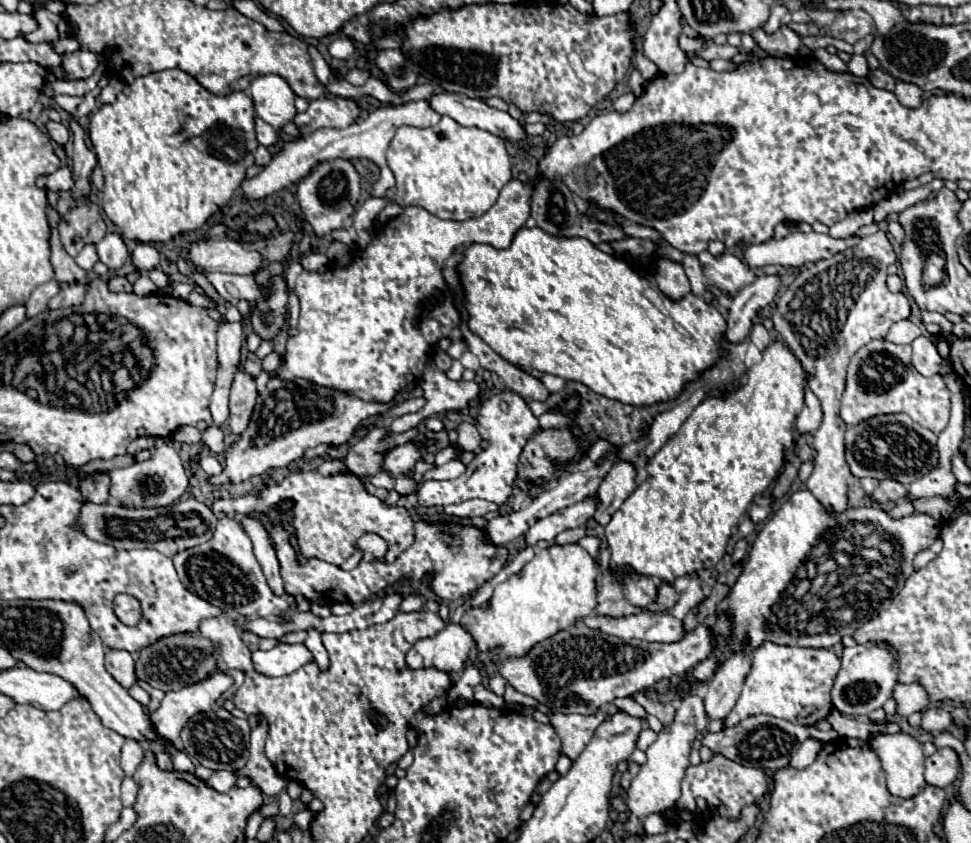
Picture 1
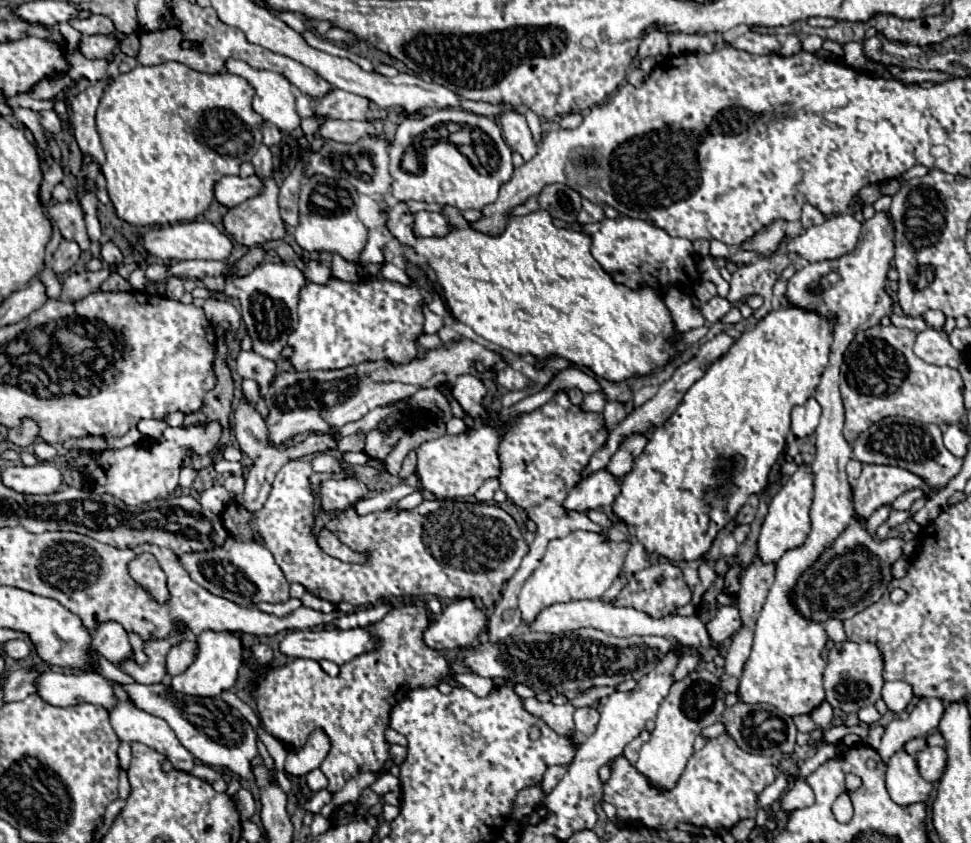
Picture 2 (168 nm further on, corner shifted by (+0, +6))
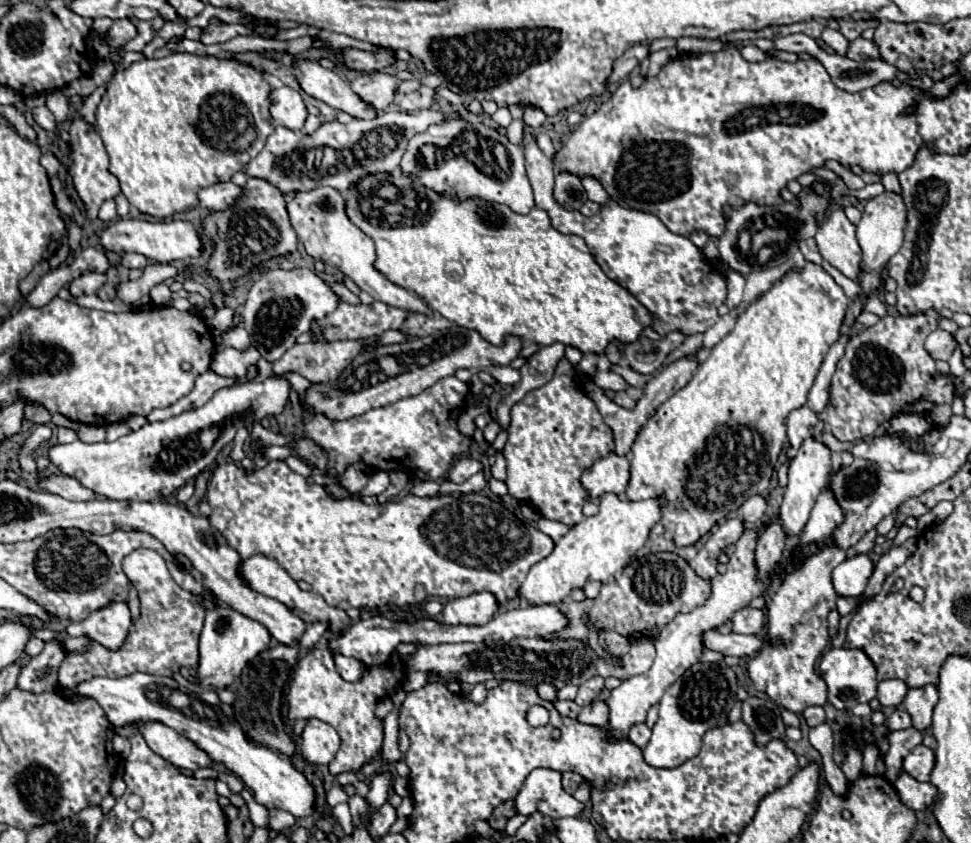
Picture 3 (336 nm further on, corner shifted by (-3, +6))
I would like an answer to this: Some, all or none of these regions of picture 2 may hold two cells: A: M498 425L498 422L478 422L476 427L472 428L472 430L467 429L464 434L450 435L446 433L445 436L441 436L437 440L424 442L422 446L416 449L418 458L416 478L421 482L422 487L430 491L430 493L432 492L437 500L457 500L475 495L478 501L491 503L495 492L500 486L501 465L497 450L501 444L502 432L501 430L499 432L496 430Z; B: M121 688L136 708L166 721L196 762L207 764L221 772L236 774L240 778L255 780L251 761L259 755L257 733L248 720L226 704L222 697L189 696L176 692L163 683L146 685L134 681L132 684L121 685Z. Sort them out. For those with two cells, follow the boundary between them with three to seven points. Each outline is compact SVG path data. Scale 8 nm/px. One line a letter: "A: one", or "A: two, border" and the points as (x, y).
A: two, border (498, 477), (493, 476), (487, 479), (475, 494)
B: one

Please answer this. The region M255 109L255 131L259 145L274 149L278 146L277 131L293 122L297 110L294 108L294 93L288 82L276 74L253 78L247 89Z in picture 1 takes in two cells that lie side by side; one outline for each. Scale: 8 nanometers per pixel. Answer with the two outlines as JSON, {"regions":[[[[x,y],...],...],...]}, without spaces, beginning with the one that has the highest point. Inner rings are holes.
{"regions":[[[[268,74],[255,77],[247,91],[252,97],[255,115],[262,118],[263,122],[277,130],[293,122],[297,115],[294,108],[297,94],[290,89],[282,76]]],[[[255,115],[254,117],[255,121],[255,131],[257,135],[257,140],[259,142],[259,145],[262,145],[269,149],[274,149],[274,144],[278,146],[279,144],[279,138],[277,134],[277,129],[274,129],[273,126],[270,126],[270,124],[263,122],[262,118]]]]}

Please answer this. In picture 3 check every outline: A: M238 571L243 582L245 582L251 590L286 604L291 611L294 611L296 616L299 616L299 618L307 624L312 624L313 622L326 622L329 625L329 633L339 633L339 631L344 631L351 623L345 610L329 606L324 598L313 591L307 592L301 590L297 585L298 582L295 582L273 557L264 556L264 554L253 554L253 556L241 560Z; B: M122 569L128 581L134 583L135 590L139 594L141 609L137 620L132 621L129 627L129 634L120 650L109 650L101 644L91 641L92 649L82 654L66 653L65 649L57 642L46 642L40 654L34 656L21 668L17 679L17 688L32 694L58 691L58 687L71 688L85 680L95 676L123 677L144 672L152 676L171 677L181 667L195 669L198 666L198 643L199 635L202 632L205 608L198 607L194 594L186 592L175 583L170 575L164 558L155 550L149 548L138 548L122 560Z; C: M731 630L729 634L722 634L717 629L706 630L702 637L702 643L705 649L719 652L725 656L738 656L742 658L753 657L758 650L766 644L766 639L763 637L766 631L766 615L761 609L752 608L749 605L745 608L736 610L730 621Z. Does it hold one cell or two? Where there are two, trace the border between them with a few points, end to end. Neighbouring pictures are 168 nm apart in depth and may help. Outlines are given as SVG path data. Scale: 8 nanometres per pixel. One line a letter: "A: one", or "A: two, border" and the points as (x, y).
A: one
B: two, border (66, 653), (57, 670), (59, 686)
C: two, border (732, 632), (759, 634), (762, 636)

